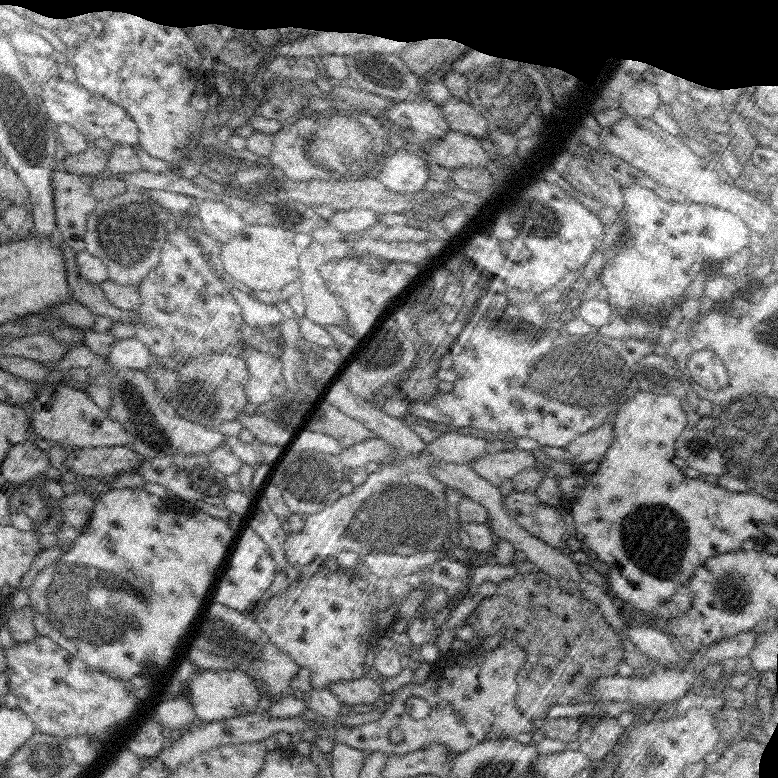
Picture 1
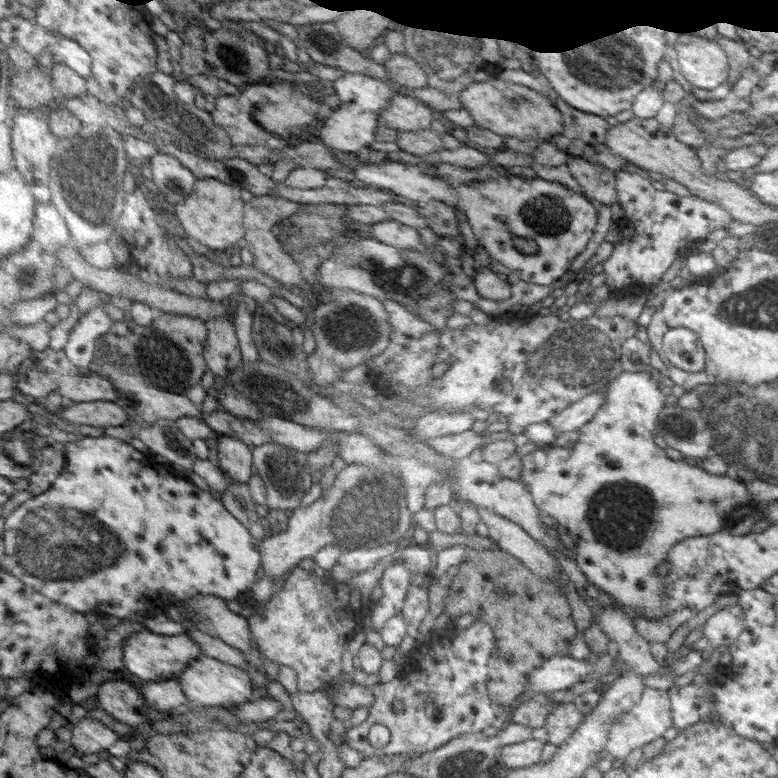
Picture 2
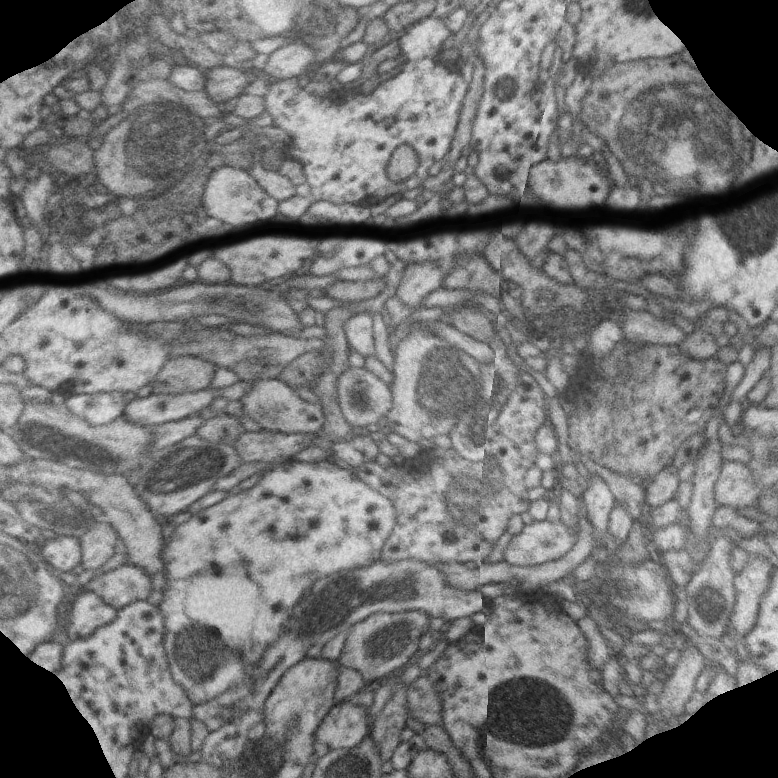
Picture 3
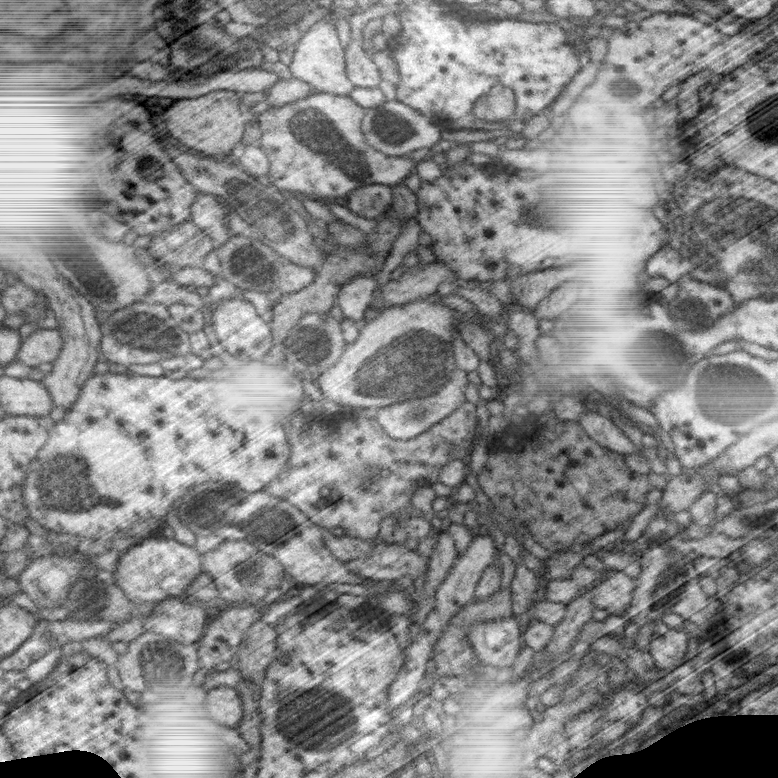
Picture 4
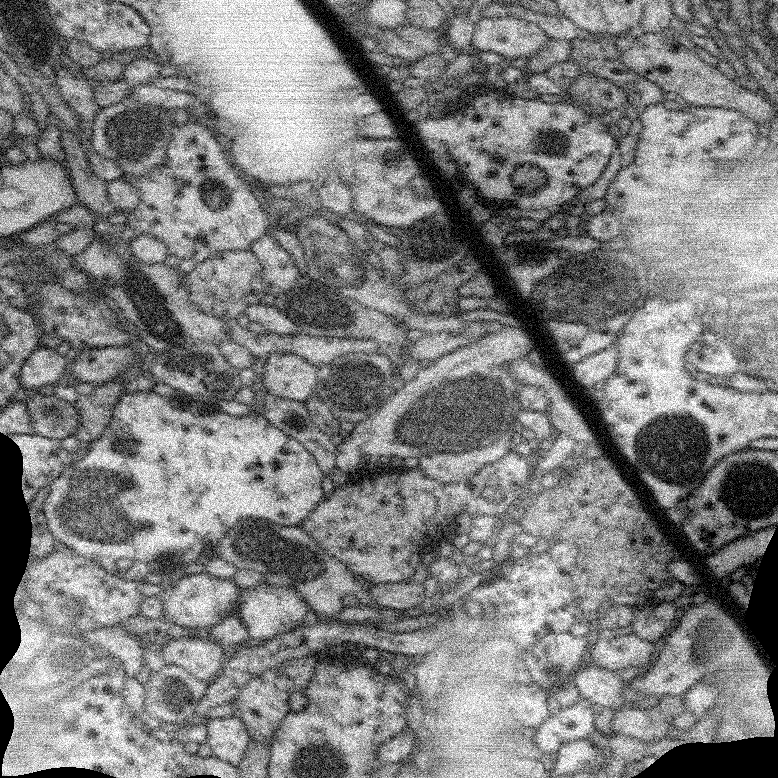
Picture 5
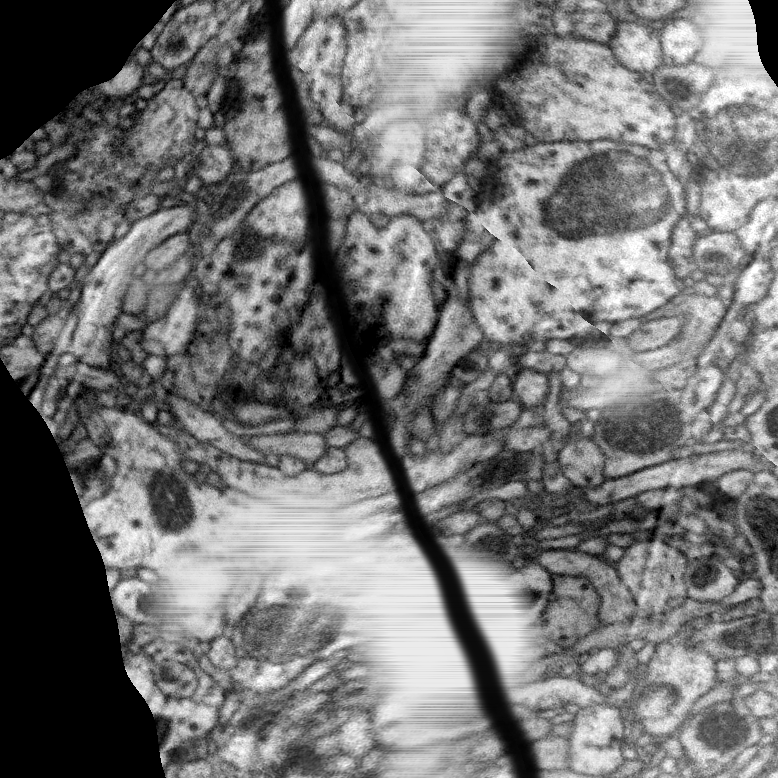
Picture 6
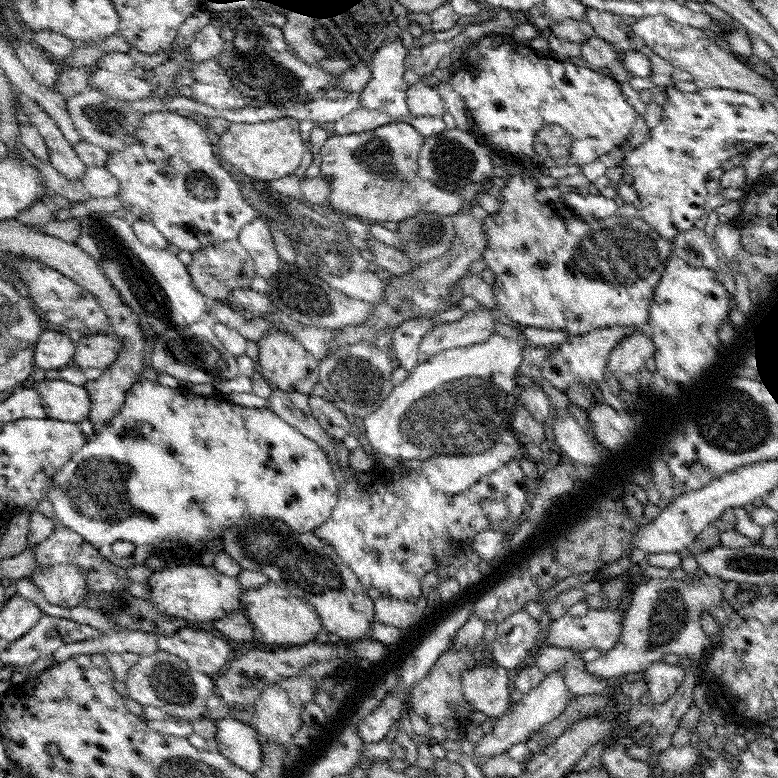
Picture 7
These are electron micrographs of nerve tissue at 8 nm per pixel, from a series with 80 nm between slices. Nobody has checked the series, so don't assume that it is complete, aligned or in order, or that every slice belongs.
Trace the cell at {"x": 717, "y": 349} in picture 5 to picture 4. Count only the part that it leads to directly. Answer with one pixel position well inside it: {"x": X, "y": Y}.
{"x": 667, "y": 263}

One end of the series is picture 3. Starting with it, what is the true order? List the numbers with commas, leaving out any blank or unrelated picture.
3, 4, 7, 5, 1, 2, 6

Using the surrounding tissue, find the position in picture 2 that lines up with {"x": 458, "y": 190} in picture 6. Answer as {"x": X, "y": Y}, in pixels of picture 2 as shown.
{"x": 187, "y": 621}

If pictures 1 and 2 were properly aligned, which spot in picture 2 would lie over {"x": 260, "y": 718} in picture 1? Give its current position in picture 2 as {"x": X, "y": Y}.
{"x": 249, "y": 711}

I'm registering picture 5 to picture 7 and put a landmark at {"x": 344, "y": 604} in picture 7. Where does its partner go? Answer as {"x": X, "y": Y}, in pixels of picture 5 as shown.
{"x": 329, "y": 591}

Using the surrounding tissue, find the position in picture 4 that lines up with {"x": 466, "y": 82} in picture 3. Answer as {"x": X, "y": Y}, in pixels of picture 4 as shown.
{"x": 586, "y": 62}

